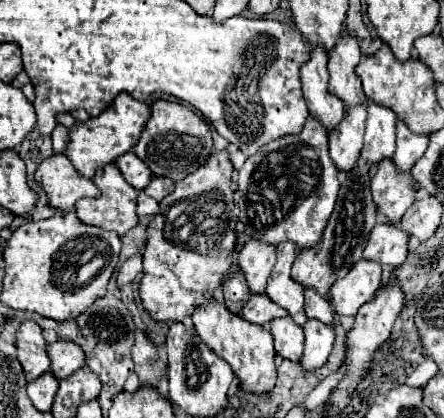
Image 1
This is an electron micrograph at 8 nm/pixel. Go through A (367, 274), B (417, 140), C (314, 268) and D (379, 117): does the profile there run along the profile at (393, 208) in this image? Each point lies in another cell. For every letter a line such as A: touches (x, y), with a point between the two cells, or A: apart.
A: apart
B: touches (398, 167)
C: touches (372, 195)
D: touches (381, 160)

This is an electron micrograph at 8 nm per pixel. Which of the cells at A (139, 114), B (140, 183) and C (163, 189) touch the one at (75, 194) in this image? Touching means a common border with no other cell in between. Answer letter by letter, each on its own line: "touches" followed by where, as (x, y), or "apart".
A: touches (76, 168)
B: apart
C: apart

